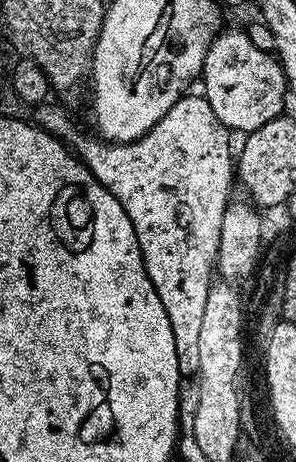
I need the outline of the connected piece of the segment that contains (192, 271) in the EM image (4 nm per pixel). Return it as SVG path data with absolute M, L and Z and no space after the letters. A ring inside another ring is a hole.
M186 95L181 97L155 123L155 127L135 141L124 143L106 143L96 136L88 137L61 105L48 101L36 106L36 124L56 137L68 147L74 157L80 159L96 181L101 184L127 211L127 219L131 219L135 239L139 243L139 251L143 255L143 263L155 291L159 295L159 303L163 303L163 311L167 311L167 319L171 319L171 335L175 335L175 359L179 359L179 371L182 378L199 374L199 335L203 324L203 311L207 308L209 286L215 281L215 262L219 235L225 209L229 206L233 185L235 186L235 149L229 146L230 130L211 111L211 103L204 95Z

